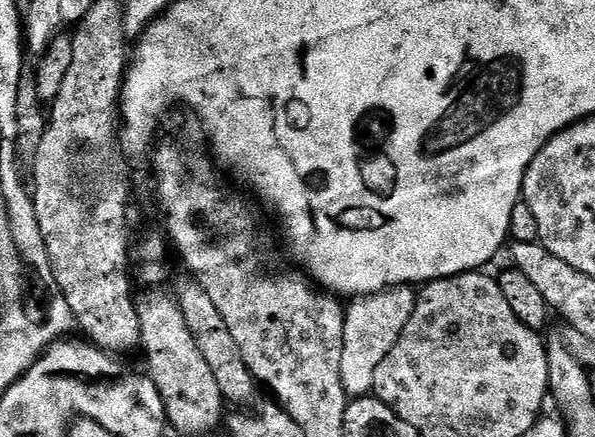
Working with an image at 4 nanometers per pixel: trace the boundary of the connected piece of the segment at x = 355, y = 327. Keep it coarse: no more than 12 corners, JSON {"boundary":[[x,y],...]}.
{"boundary":[[417,289],[353,299],[344,314],[342,386],[367,396]]}

